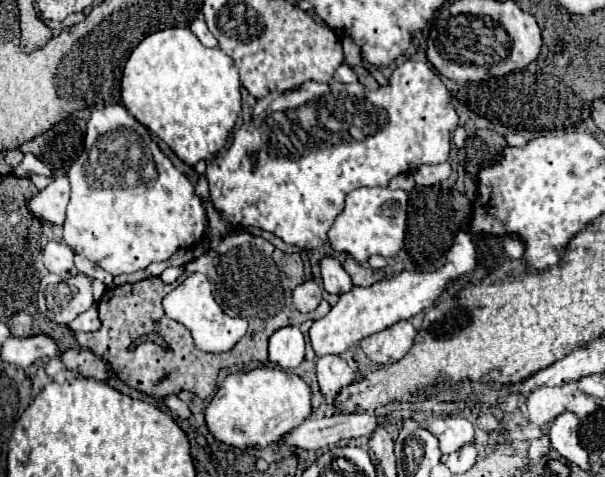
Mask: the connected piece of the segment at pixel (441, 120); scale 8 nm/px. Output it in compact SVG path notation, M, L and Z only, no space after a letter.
M410 59L402 65L398 65L392 71L388 83L384 87L380 87L378 91L368 91L360 83L344 85L344 83L338 83L338 81L330 81L330 83L308 81L308 83L300 85L298 89L292 89L292 91L284 91L284 93L274 91L274 93L268 95L268 101L258 101L258 107L254 109L252 121L242 125L234 133L230 147L224 153L218 153L208 163L206 179L208 179L208 185L210 185L210 203L220 213L220 217L232 227L258 227L258 229L264 229L268 233L274 233L276 237L280 237L288 245L298 245L300 249L306 249L306 251L316 249L316 247L320 247L328 241L326 233L332 227L332 223L336 221L336 217L342 213L344 197L350 191L354 191L358 187L386 187L388 181L392 177L396 177L398 173L406 173L406 171L414 173L420 165L426 165L426 163L444 163L448 159L448 151L450 151L450 131L456 125L458 125L458 113L452 107L448 87L440 81L440 77L434 73L434 69L428 63L410 61Z

